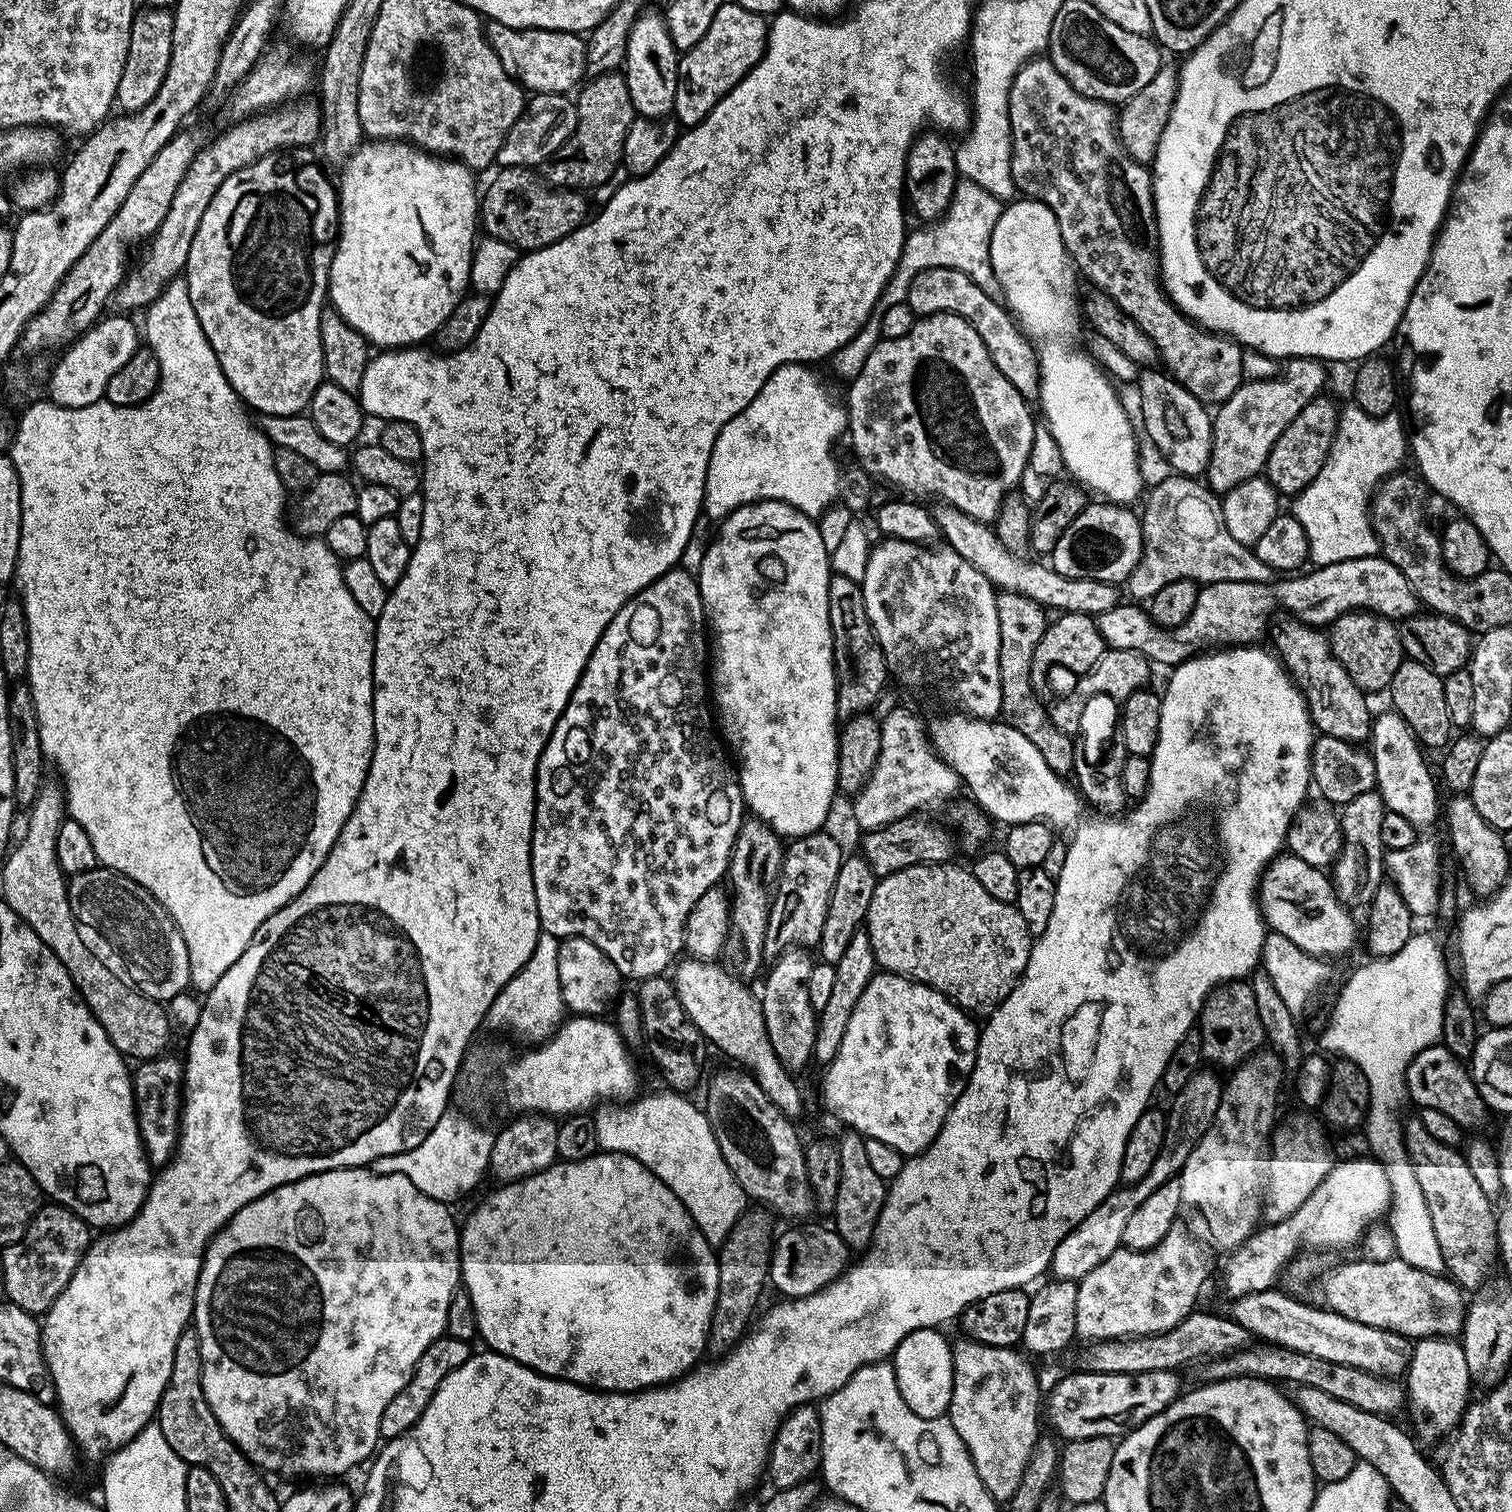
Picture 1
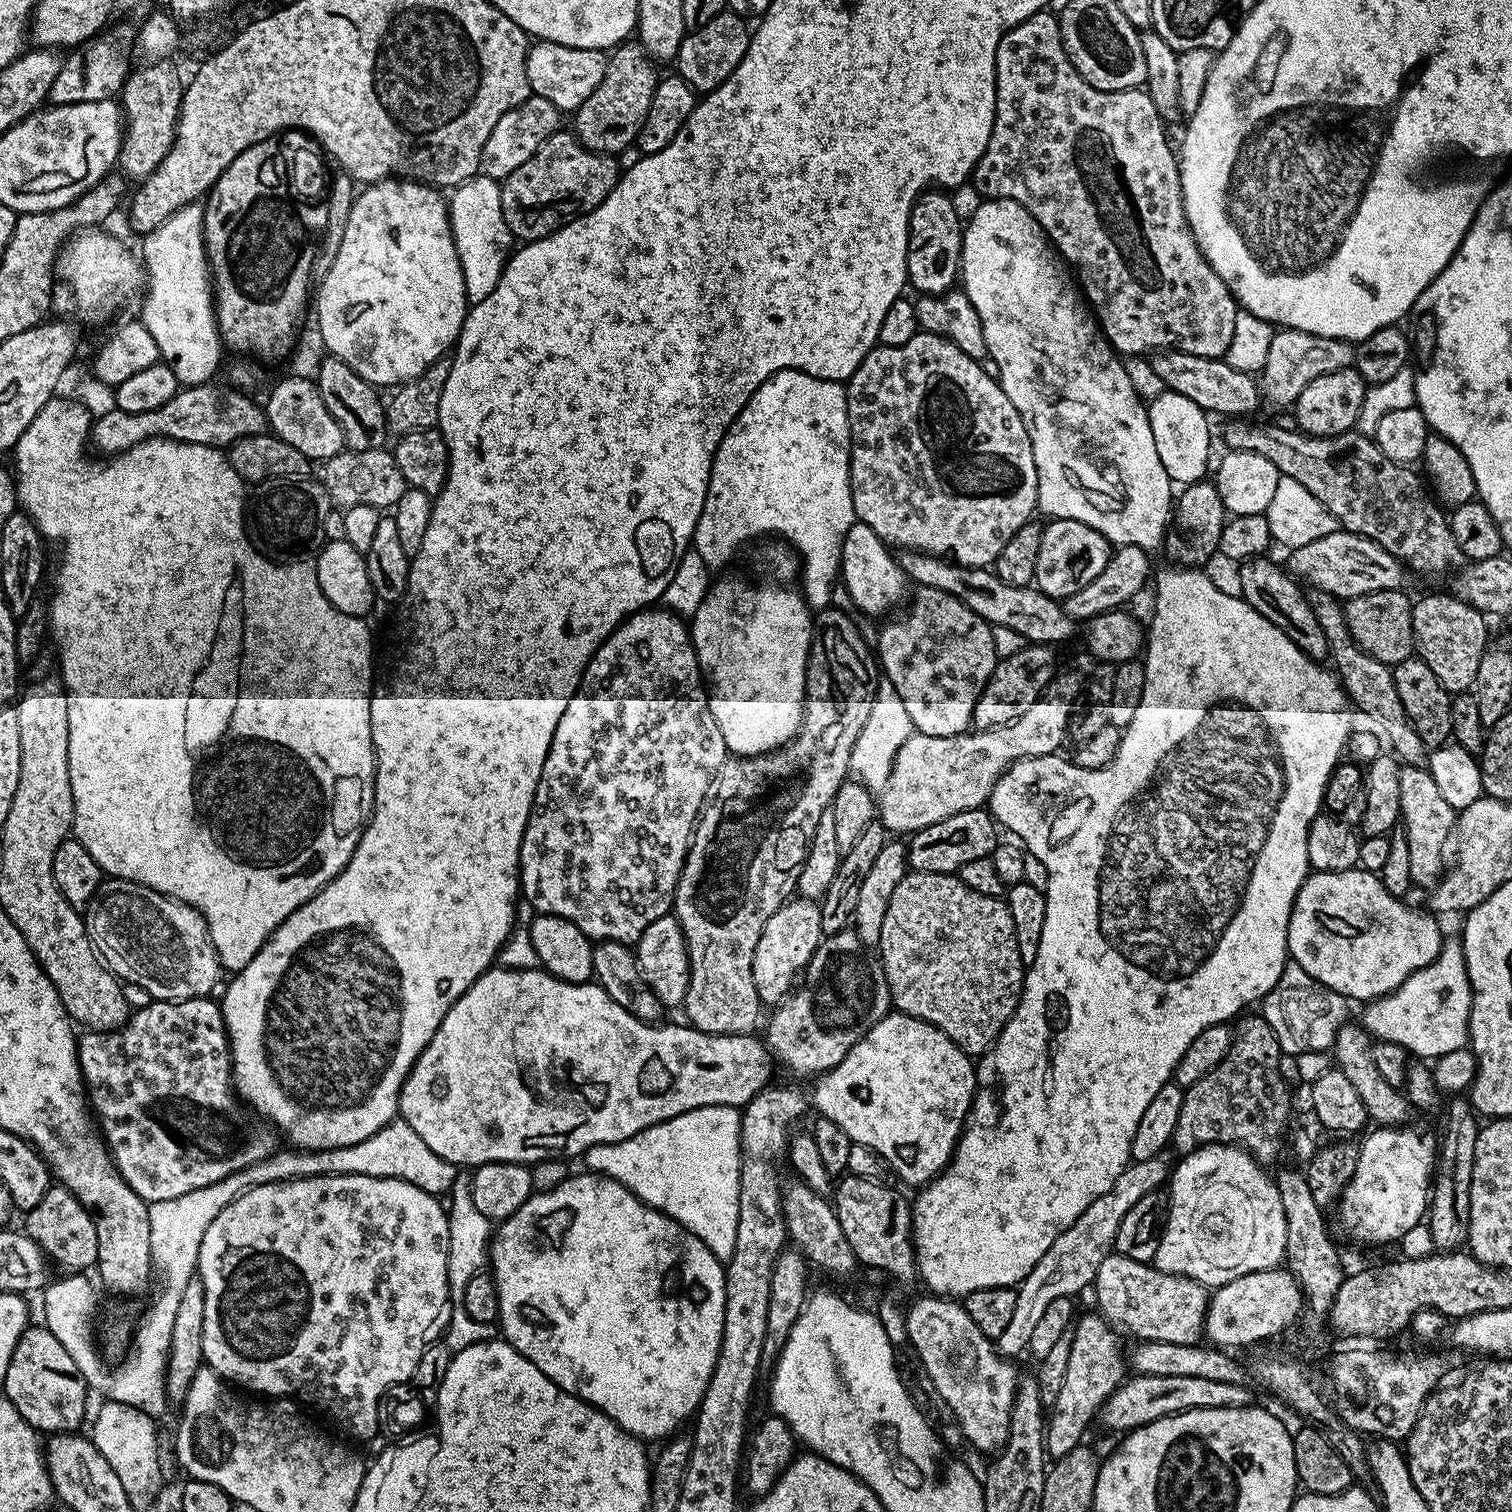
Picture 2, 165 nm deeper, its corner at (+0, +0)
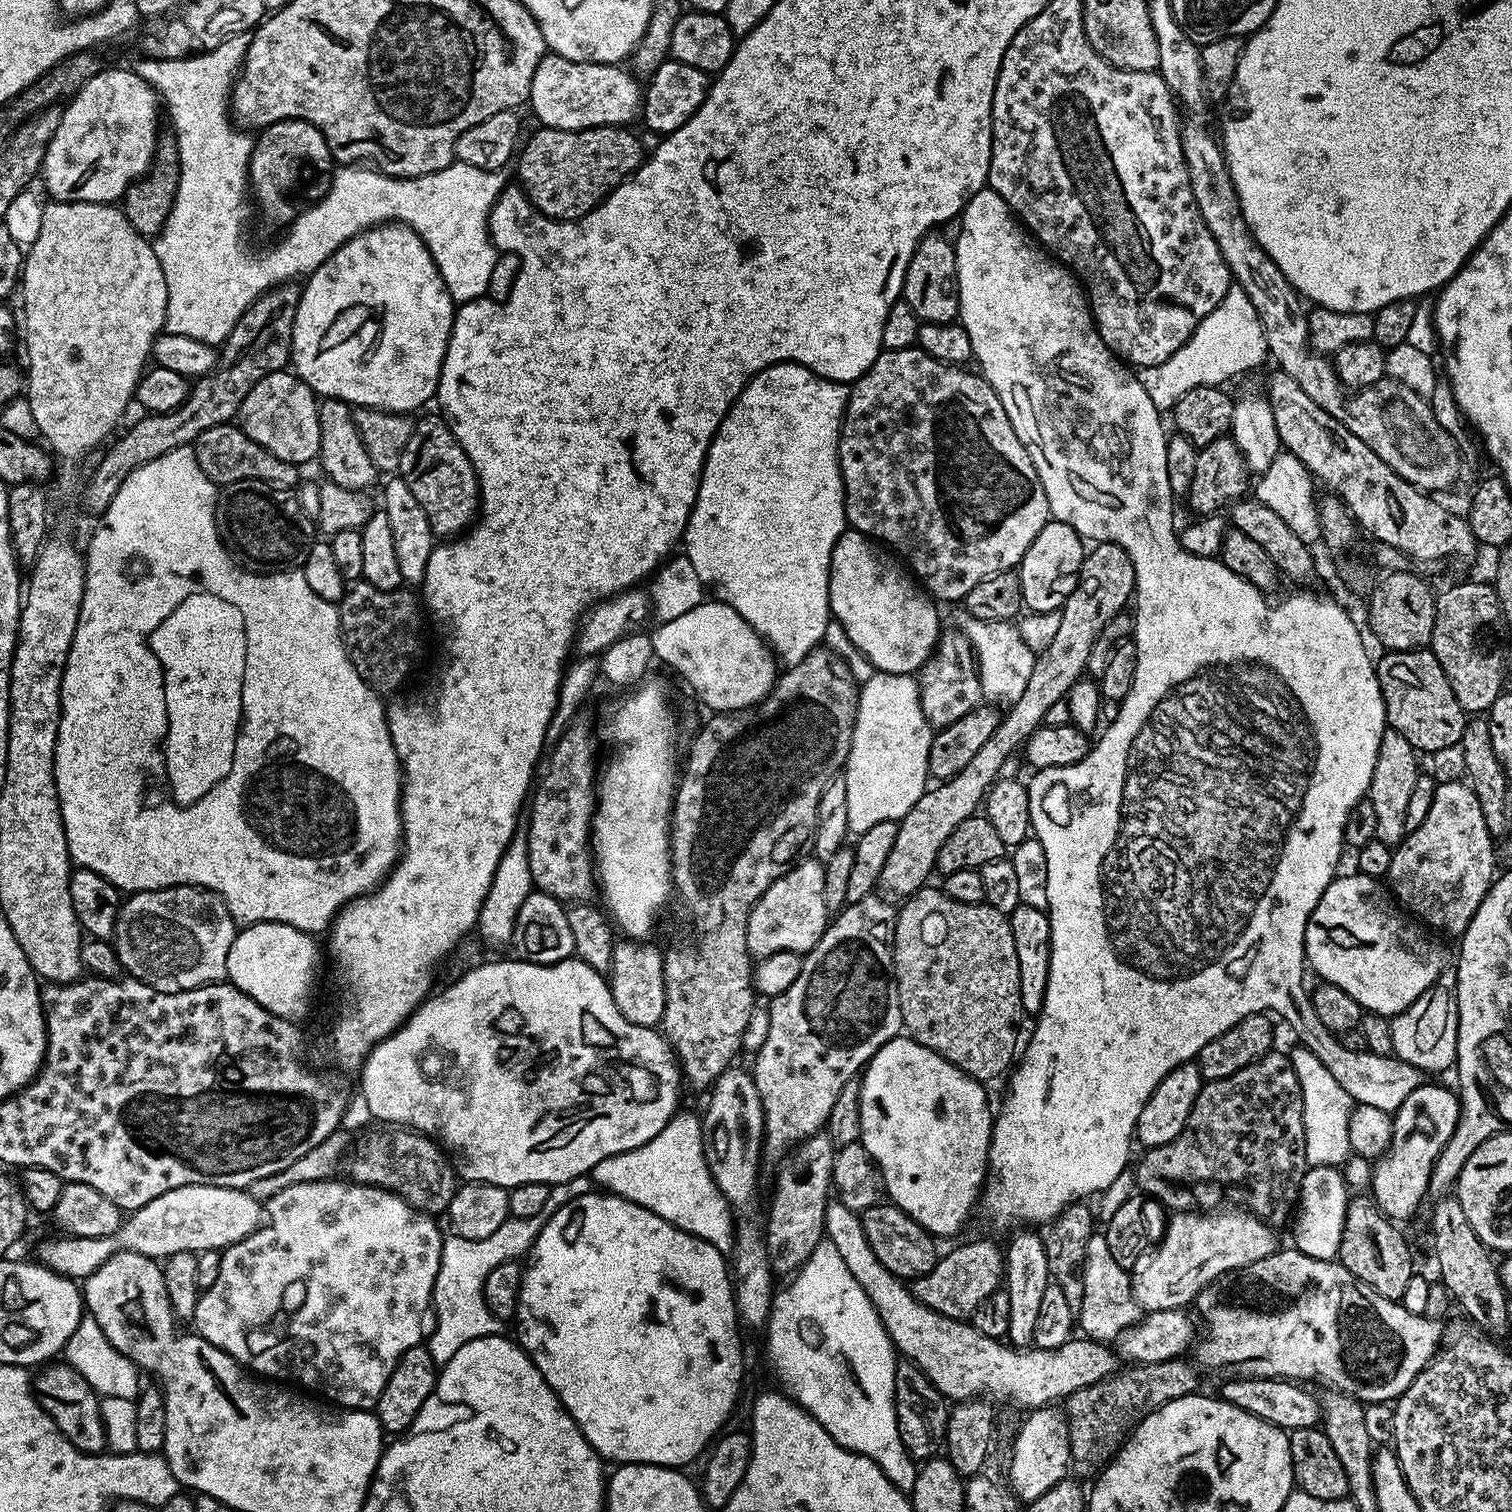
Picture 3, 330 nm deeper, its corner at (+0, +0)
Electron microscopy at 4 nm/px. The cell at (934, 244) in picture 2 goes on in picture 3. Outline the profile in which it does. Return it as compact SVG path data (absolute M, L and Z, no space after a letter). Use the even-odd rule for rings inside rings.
M938 230L919 240L904 275L901 297L922 322L953 323L959 317L959 284L956 280L955 245Z

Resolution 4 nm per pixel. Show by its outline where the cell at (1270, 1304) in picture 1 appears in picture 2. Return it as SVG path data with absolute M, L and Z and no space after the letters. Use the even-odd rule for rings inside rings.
M1111 1252L1098 1268L1095 1288L1101 1316L1113 1327L1128 1330L1141 1341L1192 1345L1203 1339L1210 1292L1205 1285L1188 1276L1158 1271L1155 1265L1135 1262Z

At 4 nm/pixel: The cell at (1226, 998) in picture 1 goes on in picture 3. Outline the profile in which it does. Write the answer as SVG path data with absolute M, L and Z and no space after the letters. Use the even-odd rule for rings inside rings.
M1273 1050L1259 1056L1254 1062L1250 1062L1250 1066L1242 1066L1242 1070L1238 1070L1238 1074L1230 1074L1230 1078L1222 1078L1221 1080L1209 1080L1201 1088L1198 1098L1194 1102L1194 1106L1190 1110L1190 1118L1186 1118L1186 1126L1182 1130L1182 1134L1178 1134L1178 1138L1174 1138L1174 1142L1164 1144L1160 1148L1149 1148L1143 1153L1145 1156L1137 1162L1136 1168L1134 1164L1134 1184L1137 1189L1145 1197L1153 1196L1156 1200L1161 1200L1166 1207L1176 1210L1181 1207L1180 1191L1183 1188L1192 1188L1195 1184L1236 1184L1236 1188L1240 1191L1240 1196L1245 1200L1247 1211L1253 1216L1260 1217L1265 1224L1269 1226L1277 1226L1284 1219L1293 1215L1294 1209L1297 1207L1300 1198L1300 1187L1302 1186L1302 1178L1307 1174L1310 1167L1306 1158L1306 1130L1304 1129L1304 1103L1302 1102L1302 1086L1298 1086L1298 1074L1294 1074L1294 1066L1291 1059L1287 1055L1284 1056L1279 1050Z

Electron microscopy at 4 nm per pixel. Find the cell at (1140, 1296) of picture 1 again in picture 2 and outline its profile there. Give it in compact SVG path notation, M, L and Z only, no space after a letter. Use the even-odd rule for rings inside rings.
M1100 1314L1084 1316L1075 1321L1070 1346L1070 1360L1067 1363L1066 1378L1059 1391L1057 1401L1051 1406L1046 1416L1046 1452L1049 1457L1065 1456L1070 1450L1081 1447L1084 1431L1091 1420L1097 1419L1100 1408L1110 1398L1115 1388L1120 1387L1126 1379L1126 1352L1120 1349L1121 1333L1108 1323Z

